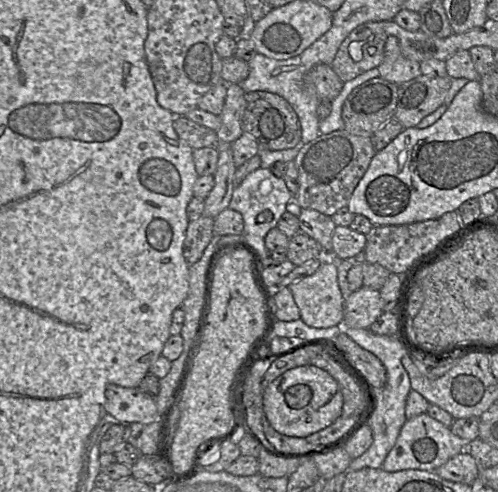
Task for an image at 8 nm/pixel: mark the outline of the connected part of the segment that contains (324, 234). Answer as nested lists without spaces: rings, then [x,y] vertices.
[[[302,208],[298,219],[300,232],[316,240],[323,250],[323,255],[332,257],[332,236],[336,227],[332,218],[317,210]]]

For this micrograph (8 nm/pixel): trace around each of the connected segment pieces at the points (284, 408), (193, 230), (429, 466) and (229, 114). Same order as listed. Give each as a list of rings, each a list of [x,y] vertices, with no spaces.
[[[302,365],[287,370],[264,390],[263,409],[280,434],[305,438],[331,425],[342,414],[343,396],[338,382],[324,369]]]
[[[201,215],[189,220],[186,238],[183,244],[183,255],[188,264],[197,262],[214,236],[214,219]]]
[[[422,413],[405,421],[394,446],[384,459],[381,468],[386,472],[409,469],[434,472],[466,448],[467,442],[456,436],[450,427],[446,427],[427,413]]]
[[[229,84],[217,132],[218,144],[232,144],[244,132],[242,115],[245,108],[245,91],[238,84]]]

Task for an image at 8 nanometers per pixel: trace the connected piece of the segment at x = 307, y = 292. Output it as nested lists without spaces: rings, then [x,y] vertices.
[[[324,259],[312,275],[287,286],[299,308],[300,319],[314,328],[339,325],[344,318],[344,299],[341,294],[335,259]]]

